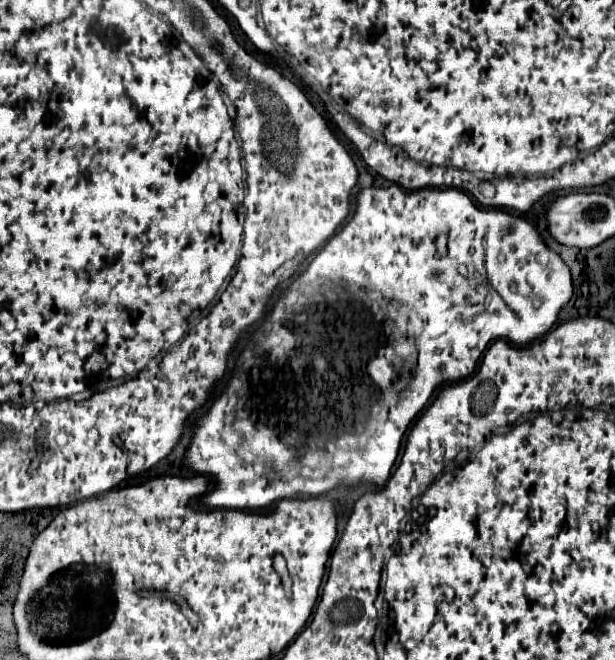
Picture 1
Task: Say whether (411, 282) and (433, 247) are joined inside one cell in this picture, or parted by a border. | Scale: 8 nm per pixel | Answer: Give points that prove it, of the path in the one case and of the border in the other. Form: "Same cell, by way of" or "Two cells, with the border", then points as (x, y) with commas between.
Same cell, by way of (414, 262)

